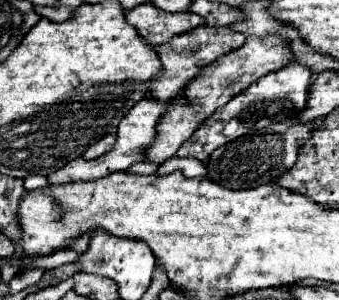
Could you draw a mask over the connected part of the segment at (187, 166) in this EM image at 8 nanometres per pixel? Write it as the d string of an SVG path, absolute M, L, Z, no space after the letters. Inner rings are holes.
M174 156L174 158L170 158L170 162L166 160L166 162L160 166L158 174L170 174L170 172L176 172L176 170L184 172L184 174L190 176L190 178L192 178L192 176L206 176L206 164L200 162L200 160L196 160L196 158L192 158L192 156L186 156L186 158Z

